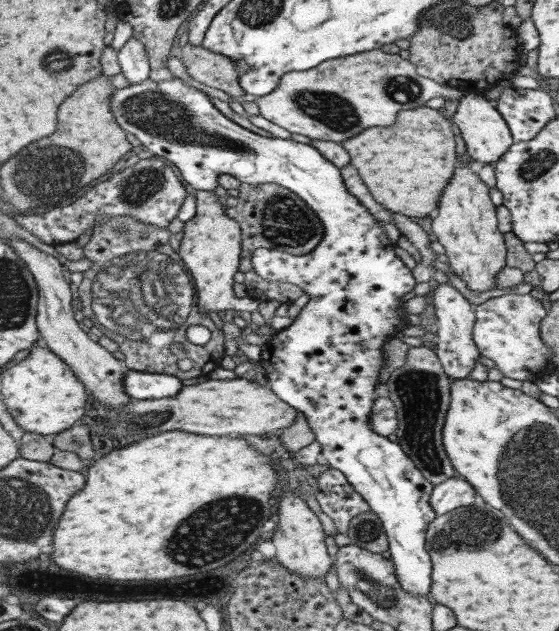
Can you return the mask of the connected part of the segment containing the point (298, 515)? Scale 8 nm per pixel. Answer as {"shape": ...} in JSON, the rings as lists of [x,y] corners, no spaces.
{"shape":[[[285,492],[281,494],[277,512],[278,526],[270,539],[275,548],[274,559],[278,561],[290,573],[300,575],[300,577],[320,577],[324,579],[326,573],[330,570],[332,559],[325,550],[323,542],[326,536],[321,528],[321,523],[317,520],[315,514],[307,508],[307,505],[302,498],[293,492]]]}

